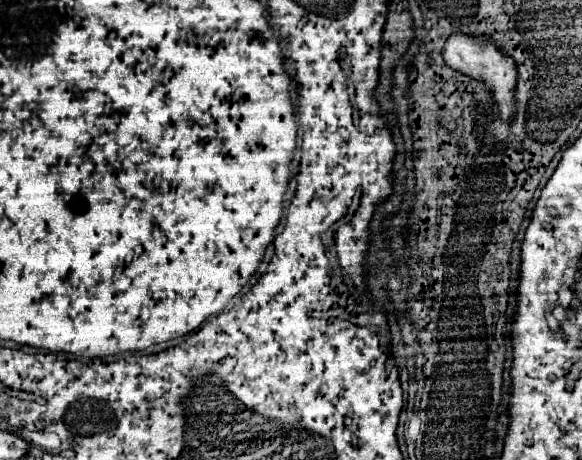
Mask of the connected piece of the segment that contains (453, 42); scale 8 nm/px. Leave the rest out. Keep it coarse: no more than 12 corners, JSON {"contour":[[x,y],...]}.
{"contour":[[454,34],[446,64],[492,90],[504,120],[516,108],[516,64],[490,38]]}

